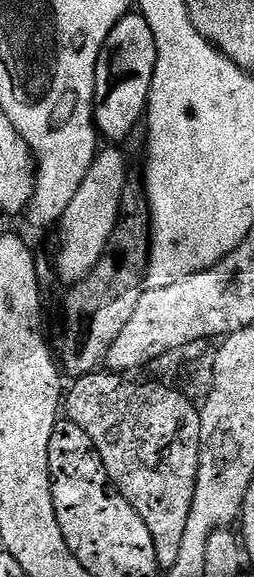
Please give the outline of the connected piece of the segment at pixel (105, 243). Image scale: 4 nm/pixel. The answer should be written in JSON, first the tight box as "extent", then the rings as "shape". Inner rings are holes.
{"extent":[57,148,128,283],"shape":[[[99,148],[94,162],[88,167],[72,201],[57,218],[58,221],[58,277],[77,283],[86,278],[98,260],[110,249],[110,237],[118,226],[122,212],[122,196],[128,180],[126,157],[121,148]]]}

